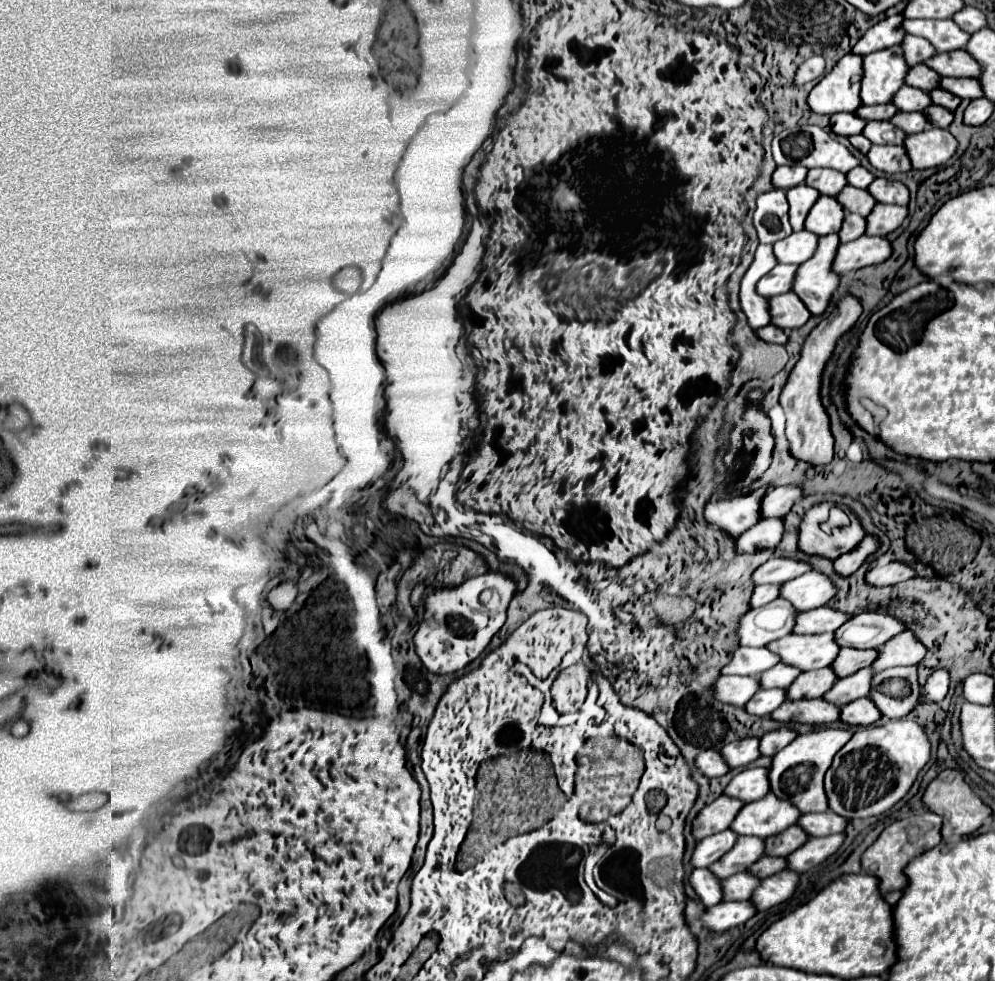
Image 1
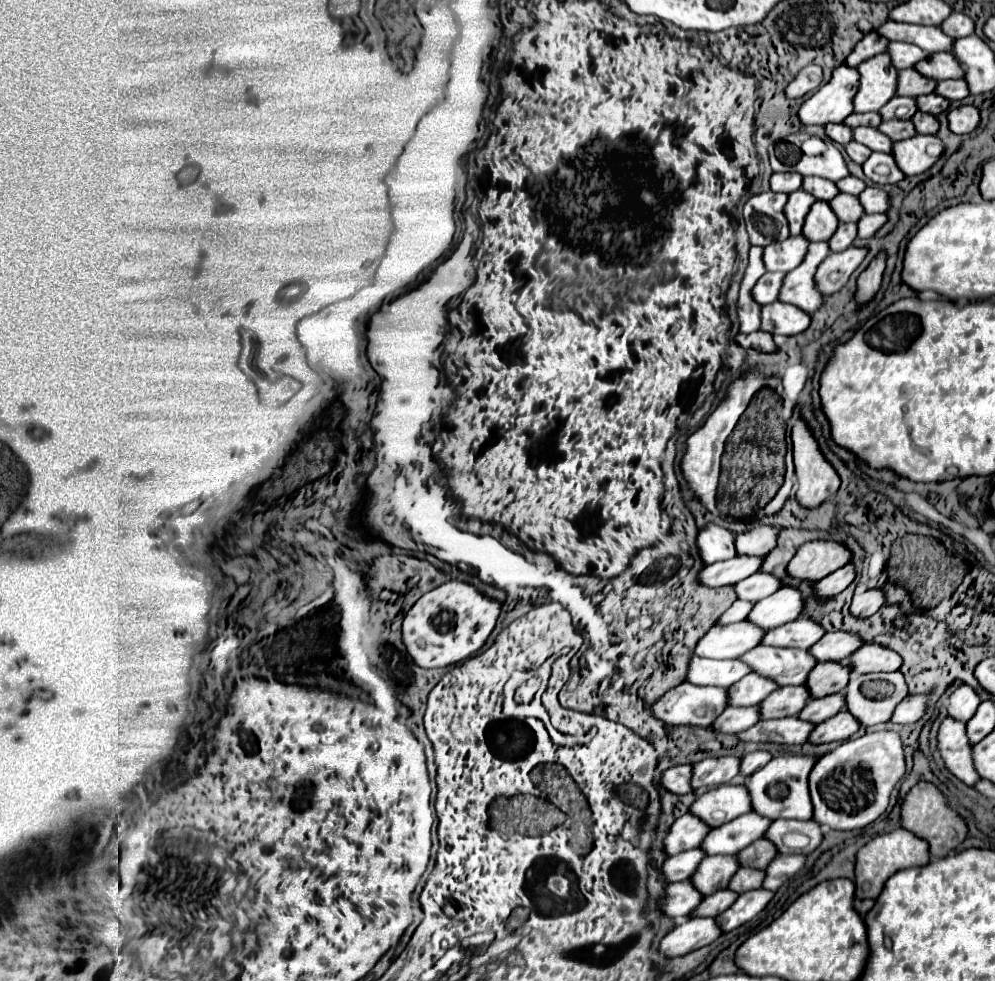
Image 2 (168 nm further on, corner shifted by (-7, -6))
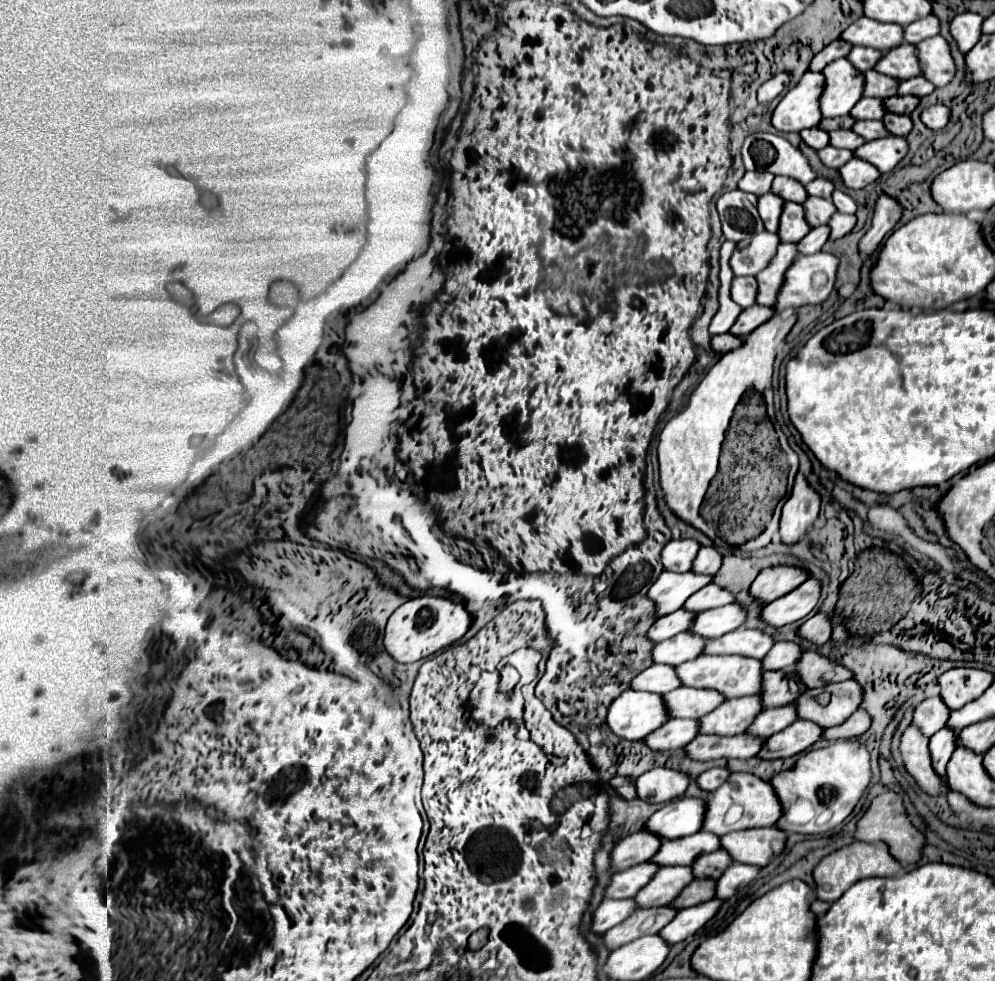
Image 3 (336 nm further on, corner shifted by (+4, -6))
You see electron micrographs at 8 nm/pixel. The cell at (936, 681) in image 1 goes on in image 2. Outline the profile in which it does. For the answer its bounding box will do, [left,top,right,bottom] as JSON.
[892,693,932,723]

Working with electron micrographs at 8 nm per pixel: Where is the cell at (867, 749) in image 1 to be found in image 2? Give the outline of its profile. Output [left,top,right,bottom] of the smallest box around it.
[812,731,906,831]

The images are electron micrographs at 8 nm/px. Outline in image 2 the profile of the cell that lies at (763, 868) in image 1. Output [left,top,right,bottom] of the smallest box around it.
[728,867,766,893]

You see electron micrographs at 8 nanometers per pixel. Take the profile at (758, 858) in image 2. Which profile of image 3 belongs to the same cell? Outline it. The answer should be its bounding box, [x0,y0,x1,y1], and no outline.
[691,851,729,879]

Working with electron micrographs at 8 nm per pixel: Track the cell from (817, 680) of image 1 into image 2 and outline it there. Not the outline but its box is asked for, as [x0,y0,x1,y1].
[760,685,812,719]

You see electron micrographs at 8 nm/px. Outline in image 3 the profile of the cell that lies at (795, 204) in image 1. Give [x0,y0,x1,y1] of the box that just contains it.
[757,193,783,233]

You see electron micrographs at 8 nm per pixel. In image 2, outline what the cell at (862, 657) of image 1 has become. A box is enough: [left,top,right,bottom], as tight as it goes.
[806,661,852,697]

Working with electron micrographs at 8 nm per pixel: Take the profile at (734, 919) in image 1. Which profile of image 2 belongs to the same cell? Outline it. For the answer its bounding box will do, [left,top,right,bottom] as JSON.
[660,917,722,957]

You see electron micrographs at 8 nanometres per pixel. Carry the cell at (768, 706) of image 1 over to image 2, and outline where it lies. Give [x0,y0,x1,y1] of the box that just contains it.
[712,707,762,733]

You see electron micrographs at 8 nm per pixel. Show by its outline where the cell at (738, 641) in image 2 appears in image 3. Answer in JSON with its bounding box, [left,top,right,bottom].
[651,633,705,665]

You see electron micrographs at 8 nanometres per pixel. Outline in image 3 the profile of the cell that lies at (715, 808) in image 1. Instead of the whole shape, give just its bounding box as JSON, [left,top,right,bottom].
[611,831,661,873]

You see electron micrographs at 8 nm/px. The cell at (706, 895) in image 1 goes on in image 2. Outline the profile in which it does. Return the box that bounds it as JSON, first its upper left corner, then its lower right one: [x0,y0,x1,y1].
[662,879,704,923]

